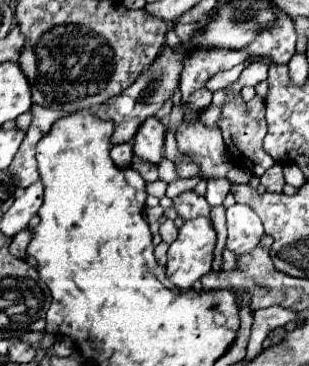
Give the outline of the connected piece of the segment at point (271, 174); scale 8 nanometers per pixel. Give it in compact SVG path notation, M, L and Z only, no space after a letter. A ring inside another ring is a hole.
M275 163L271 169L267 169L263 175L261 175L261 185L267 189L267 191L275 191L279 193L285 185L285 179L283 179L283 165Z

